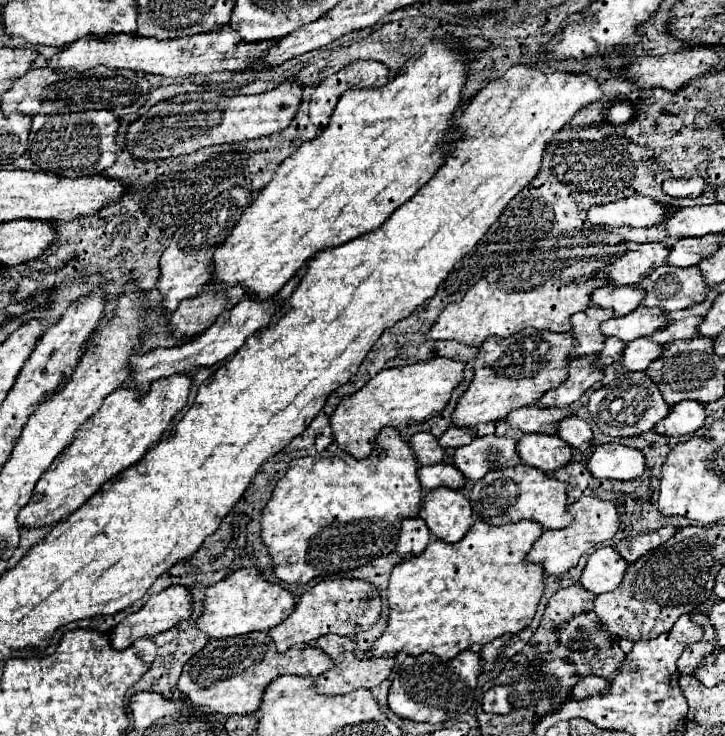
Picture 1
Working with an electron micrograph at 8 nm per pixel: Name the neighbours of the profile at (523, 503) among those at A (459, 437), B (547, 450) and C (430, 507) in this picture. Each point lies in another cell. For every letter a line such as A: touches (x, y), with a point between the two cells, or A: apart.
A: apart
B: touches (535, 467)
C: touches (471, 509)

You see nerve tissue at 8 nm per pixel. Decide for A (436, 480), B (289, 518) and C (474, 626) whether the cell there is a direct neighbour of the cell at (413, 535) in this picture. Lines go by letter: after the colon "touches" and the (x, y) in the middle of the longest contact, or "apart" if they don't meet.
A: apart
B: touches (400, 526)
C: touches (418, 554)

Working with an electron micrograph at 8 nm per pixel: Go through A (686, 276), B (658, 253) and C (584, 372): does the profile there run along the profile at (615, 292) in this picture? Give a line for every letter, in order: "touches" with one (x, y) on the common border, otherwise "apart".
A: touches (644, 291)
B: touches (623, 285)
C: apart

